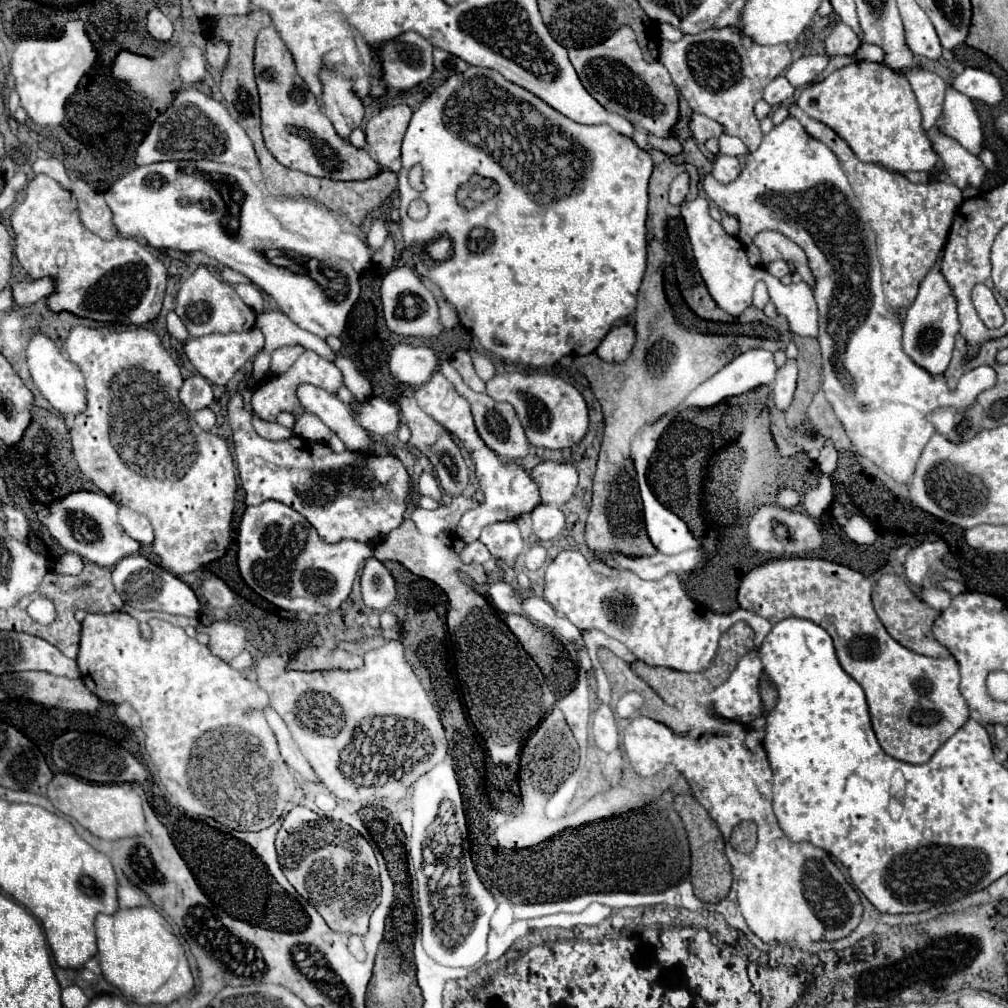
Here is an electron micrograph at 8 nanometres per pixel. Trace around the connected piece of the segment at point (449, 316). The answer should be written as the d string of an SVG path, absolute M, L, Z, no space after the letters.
M437 298L439 300L439 312L441 312L441 322L447 326L447 328L453 328L459 324L459 318L457 318L457 312L455 308L445 300L445 298Z

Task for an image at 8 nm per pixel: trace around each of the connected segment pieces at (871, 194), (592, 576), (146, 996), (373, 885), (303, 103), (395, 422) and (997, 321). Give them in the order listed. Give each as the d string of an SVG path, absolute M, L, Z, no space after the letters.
M791 104L789 114L795 116L813 138L821 140L837 154L841 168L845 170L857 198L869 214L871 228L877 234L877 252L883 266L885 306L887 312L893 312L899 318L896 310L909 308L913 304L923 276L927 276L927 272L937 264L937 258L945 246L951 228L951 220L963 202L963 194L949 180L913 184L899 172L891 172L879 164L861 162L855 152L847 146L847 142L823 122L813 120L795 104Z
M577 550L559 552L547 566L543 598L577 628L601 630L623 642L641 662L679 672L703 672L709 668L721 634L739 620L751 624L755 630L755 650L759 650L771 630L765 618L749 610L737 608L731 614L715 614L695 604L673 572L655 582L641 580L631 570L621 570L603 560L587 562Z
M153 908L117 910L113 916L99 914L95 920L99 964L103 978L117 986L121 994L139 1004L167 1006L189 994L195 986L183 946L173 934L171 924Z
M295 806L283 818L275 848L285 878L323 916L331 930L367 934L369 916L381 898L381 884L373 848L357 830L339 820L321 818L309 808Z
M273 26L263 28L257 36L255 78L261 96L263 140L269 152L283 166L331 180L367 180L379 172L379 164L371 156L367 162L367 150L357 150L351 144L343 142L335 132L331 120L323 116L323 108L319 106L315 96L307 88L303 88L303 80L295 70L291 52Z
M369 398L365 402L351 402L351 410L359 418L359 424L371 434L391 434L399 426L399 414L395 406L383 398Z
M987 286L973 288L973 306L987 328L999 328L1003 324L1003 310L999 308L993 292Z

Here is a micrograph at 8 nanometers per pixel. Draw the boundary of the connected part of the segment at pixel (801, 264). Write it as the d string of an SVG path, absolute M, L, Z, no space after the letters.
M775 230L759 232L759 234L753 238L753 244L761 250L761 260L763 260L763 264L773 262L773 260L793 262L795 268L797 268L797 274L801 276L801 280L807 282L809 286L813 284L813 274L811 274L811 270L809 270L809 266L807 266L807 256L805 256L805 252L803 252L795 242L791 242L789 238L785 238L781 232L775 232Z

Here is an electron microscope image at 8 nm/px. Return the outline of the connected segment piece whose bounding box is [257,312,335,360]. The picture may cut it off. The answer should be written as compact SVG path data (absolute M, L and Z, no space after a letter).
M263 312L257 318L257 326L261 328L261 332L265 336L265 345L261 350L263 358L269 358L271 352L281 346L295 346L295 344L317 352L325 360L335 358L335 352L327 346L327 342L323 338L301 330L283 312Z

